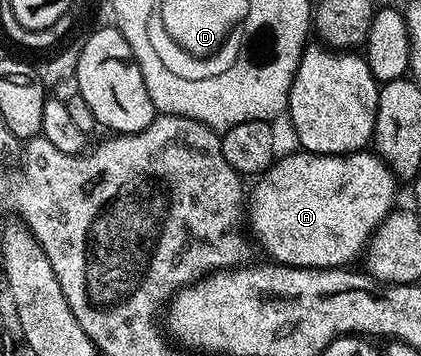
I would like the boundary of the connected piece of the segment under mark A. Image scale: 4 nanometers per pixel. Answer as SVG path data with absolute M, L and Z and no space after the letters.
M296 150L296 151L297 152L291 153L290 156L283 157L282 160L281 160L281 157L274 159L271 167L269 167L267 171L263 173L260 179L258 179L256 183L254 183L254 184L257 184L257 183L258 184L255 185L254 188L252 185L251 199L248 201L248 204L247 204L247 220L248 220L248 223L251 225L252 235L255 237L255 240L256 240L255 235L257 235L258 242L261 243L262 246L265 247L266 250L269 251L271 255L273 255L270 257L272 257L272 259L279 264L289 264L293 268L339 268L342 266L352 265L351 263L352 260L355 259L356 256L360 254L360 252L362 255L362 253L364 253L366 249L368 249L368 246L374 236L374 233L376 232L377 228L380 227L382 223L384 223L385 217L394 211L395 205L393 205L393 199L395 199L397 196L397 186L399 186L399 180L397 176L394 175L394 172L392 171L392 169L390 169L388 165L385 164L385 161L382 160L380 156L374 154L372 151L369 151L369 150L362 150L359 152L347 152L343 156L321 156L318 152L307 152L304 150Z

